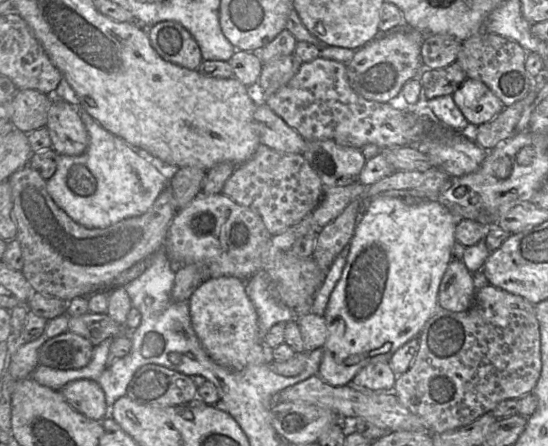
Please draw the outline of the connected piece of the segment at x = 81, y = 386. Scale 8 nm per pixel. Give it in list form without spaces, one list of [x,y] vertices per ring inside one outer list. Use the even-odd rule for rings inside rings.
[[[75,380],[66,384],[60,392],[75,410],[87,418],[101,422],[108,416],[105,393],[96,381]]]

